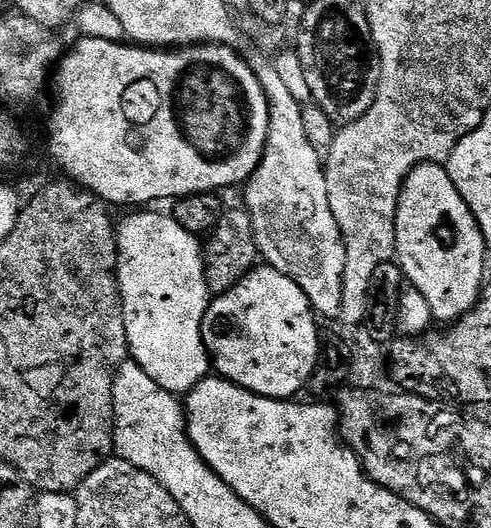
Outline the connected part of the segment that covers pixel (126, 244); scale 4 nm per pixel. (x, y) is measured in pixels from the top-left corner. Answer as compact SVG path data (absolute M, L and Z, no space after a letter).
M134 210L116 228L118 237L118 292L122 295L122 313L129 359L137 362L148 378L161 389L177 396L187 392L206 378L210 372L209 353L202 341L204 314L210 308L212 292L206 289L207 277L194 268L194 255L198 248L194 244L196 236L180 226L173 215L154 210Z

